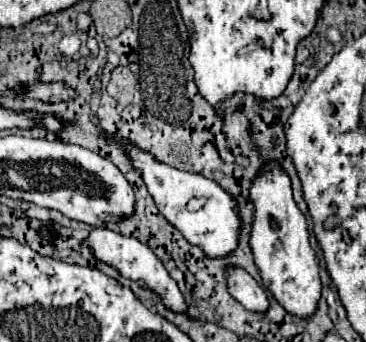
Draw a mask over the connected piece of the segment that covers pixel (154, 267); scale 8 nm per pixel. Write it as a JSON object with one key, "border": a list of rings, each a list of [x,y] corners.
{"border":[[[94,228],[94,230],[90,232],[86,244],[92,248],[92,252],[94,252],[94,256],[96,256],[98,260],[102,260],[102,262],[106,262],[106,264],[118,268],[124,278],[128,278],[128,280],[144,280],[146,286],[148,286],[152,292],[156,292],[156,294],[162,296],[164,304],[166,304],[170,310],[174,310],[174,312],[188,312],[188,306],[186,306],[184,296],[182,296],[182,292],[178,290],[176,282],[170,278],[170,274],[166,272],[166,268],[162,266],[162,262],[154,256],[154,252],[152,252],[146,244],[142,244],[140,240],[128,238],[128,236],[122,236],[122,234],[116,234],[116,232],[112,232],[112,230],[108,230],[108,228]]]}

